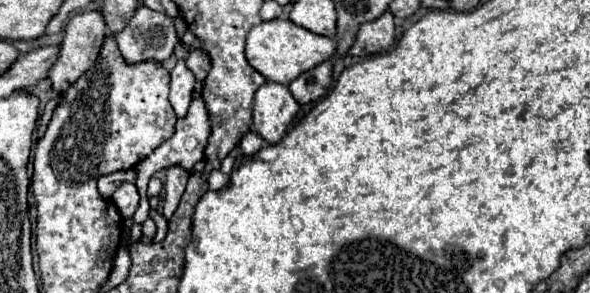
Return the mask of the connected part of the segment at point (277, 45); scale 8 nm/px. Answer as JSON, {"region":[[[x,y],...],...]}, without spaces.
{"region":[[[272,19],[272,21],[262,21],[260,25],[252,27],[246,39],[246,59],[248,63],[264,75],[268,81],[288,85],[294,81],[300,73],[320,65],[322,61],[330,59],[336,51],[336,43],[328,37],[310,33],[308,29],[302,29],[294,25],[288,19]]]}

